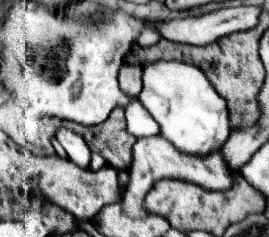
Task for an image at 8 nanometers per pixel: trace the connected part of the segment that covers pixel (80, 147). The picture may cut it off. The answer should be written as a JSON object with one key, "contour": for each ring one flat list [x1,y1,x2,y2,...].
{"contour":[[60,128,56,132,56,140,62,144,62,148,66,150,66,154,72,162,83,169,88,168,92,152,80,134,66,130,66,128]]}

